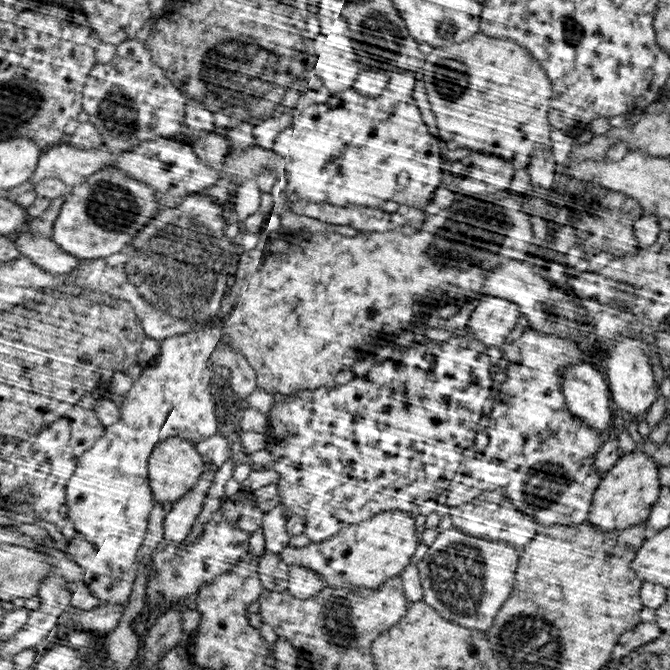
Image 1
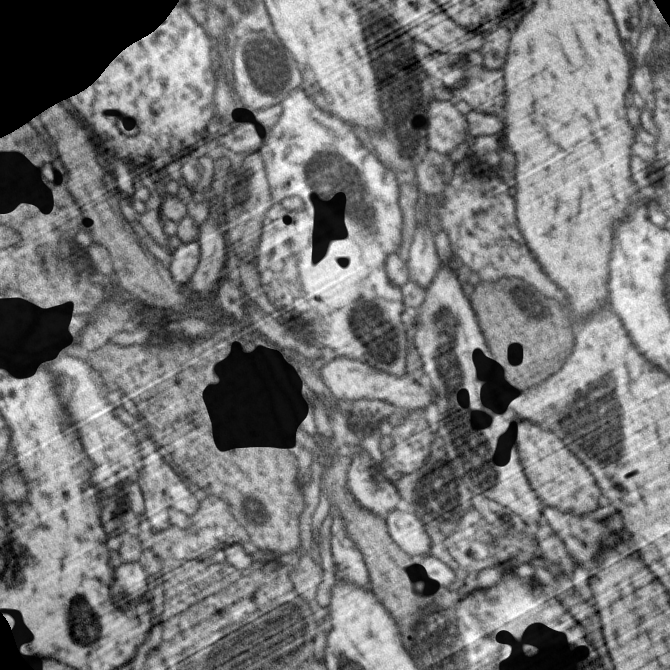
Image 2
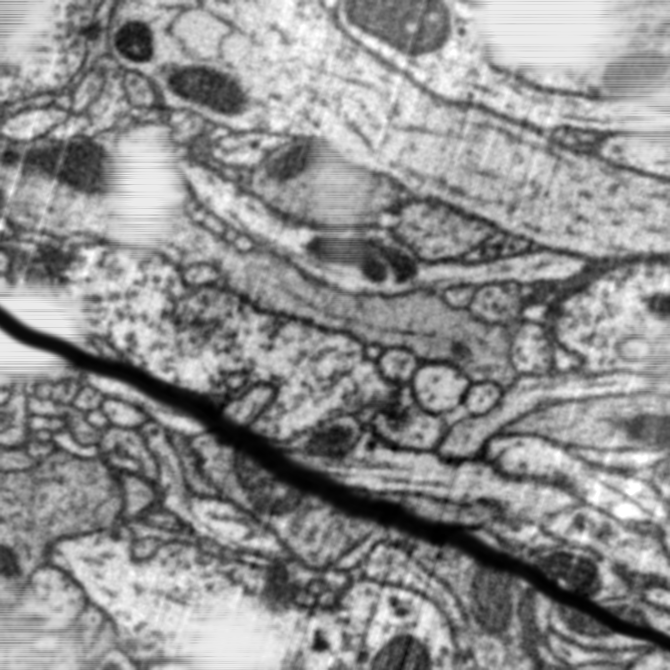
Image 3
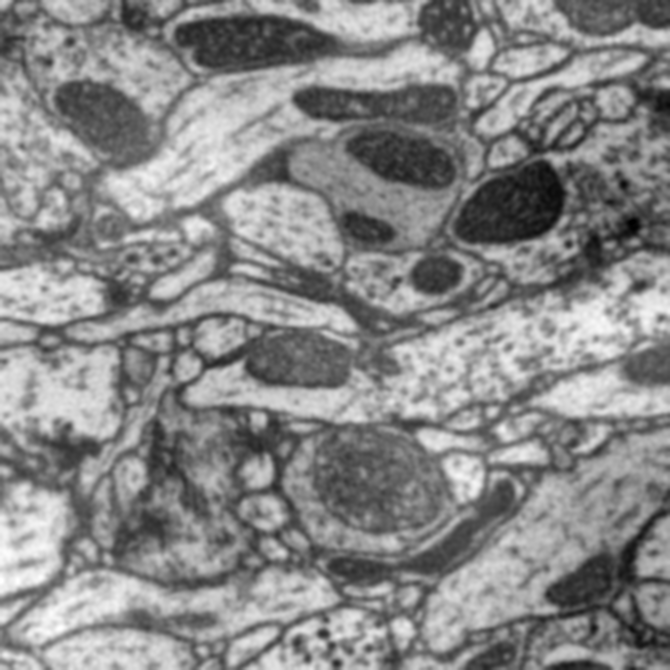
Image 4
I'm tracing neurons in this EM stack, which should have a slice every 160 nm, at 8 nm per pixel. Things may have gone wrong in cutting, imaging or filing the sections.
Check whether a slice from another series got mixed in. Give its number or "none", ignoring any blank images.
1

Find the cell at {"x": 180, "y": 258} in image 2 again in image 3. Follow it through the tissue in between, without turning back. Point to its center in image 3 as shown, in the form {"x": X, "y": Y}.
{"x": 209, "y": 518}

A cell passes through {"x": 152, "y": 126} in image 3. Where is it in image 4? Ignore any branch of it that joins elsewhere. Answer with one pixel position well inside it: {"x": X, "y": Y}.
{"x": 510, "y": 150}

